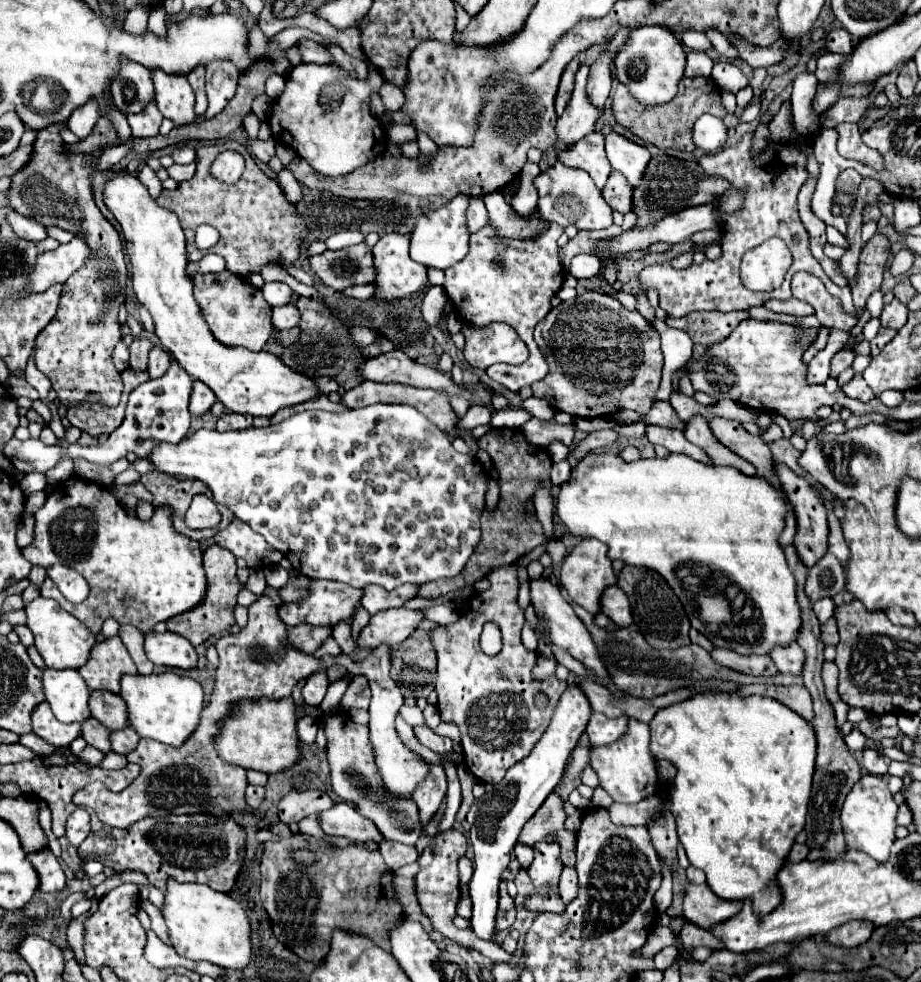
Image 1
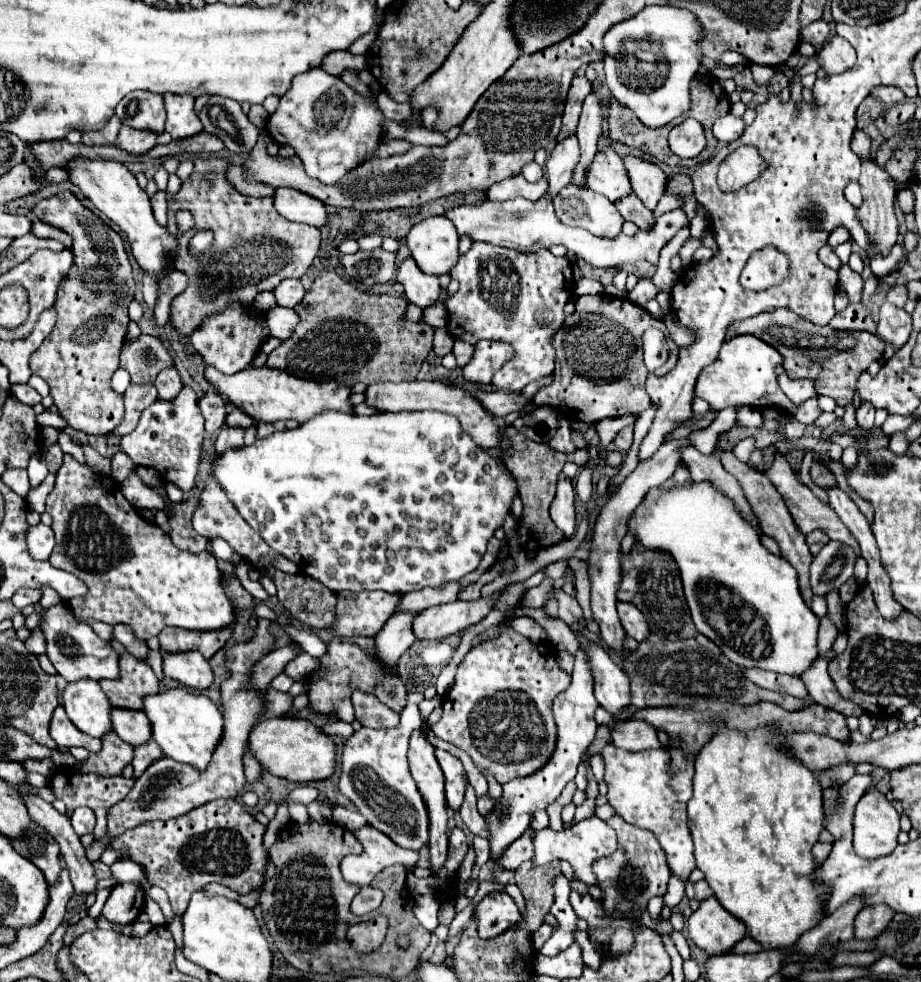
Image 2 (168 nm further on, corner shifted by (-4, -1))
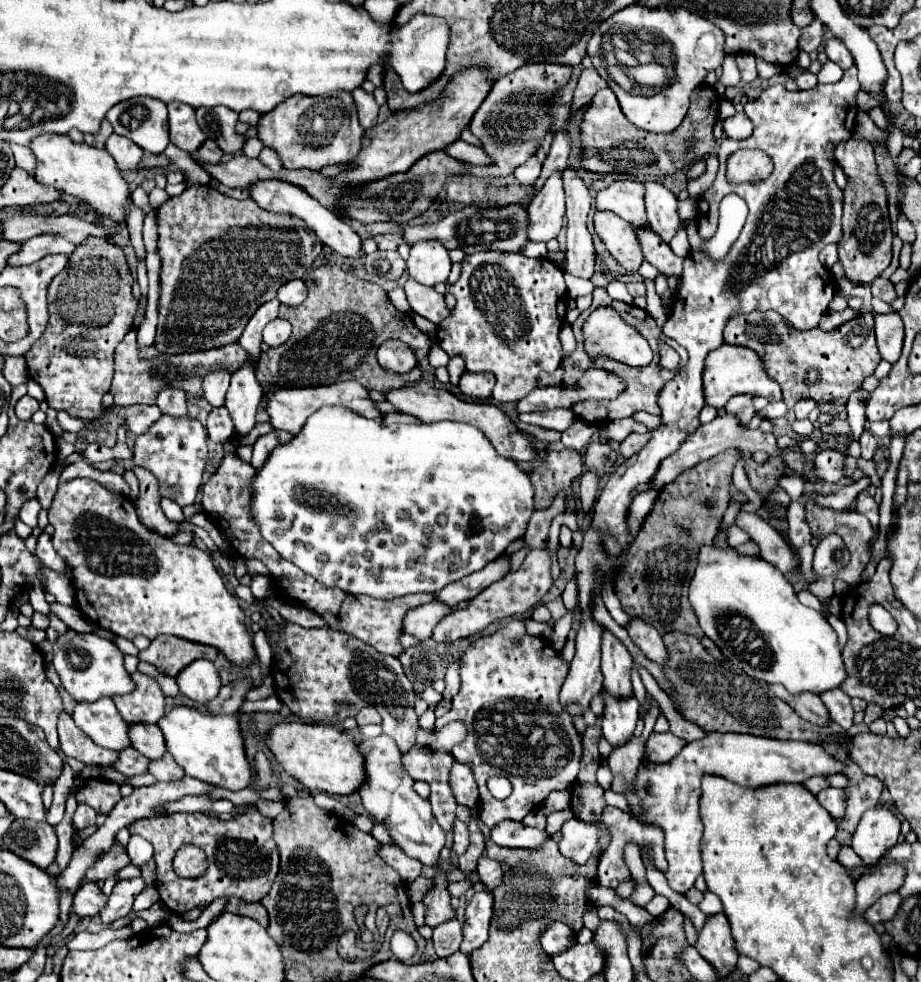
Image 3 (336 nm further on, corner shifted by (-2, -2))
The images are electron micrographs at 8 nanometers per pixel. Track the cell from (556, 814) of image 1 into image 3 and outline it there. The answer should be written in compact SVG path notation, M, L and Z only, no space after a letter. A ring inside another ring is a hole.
M481 857L479 859L479 865L477 865L477 873L483 881L483 885L493 891L497 885L501 885L503 881L503 865L495 859L489 859L489 857Z

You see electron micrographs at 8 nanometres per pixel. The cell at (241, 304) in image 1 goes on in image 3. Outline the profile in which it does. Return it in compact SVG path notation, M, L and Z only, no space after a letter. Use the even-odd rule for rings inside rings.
M225 369L205 373L203 383L201 383L201 387L203 387L203 397L205 397L213 407L223 405L225 393L227 393L227 387L229 387L229 379L231 379L231 373L225 371Z

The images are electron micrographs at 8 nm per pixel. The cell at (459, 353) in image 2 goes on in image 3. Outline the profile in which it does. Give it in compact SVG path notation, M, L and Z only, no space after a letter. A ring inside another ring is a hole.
M453 355L453 357L451 357L451 361L449 361L449 365L447 365L447 369L449 369L451 383L453 383L453 385L457 385L457 383L459 383L461 373L465 371L465 361L463 361L463 357L461 357L461 355Z

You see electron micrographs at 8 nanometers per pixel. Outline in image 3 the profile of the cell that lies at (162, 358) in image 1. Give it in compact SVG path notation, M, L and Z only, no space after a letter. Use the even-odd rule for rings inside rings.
M163 389L157 397L157 407L161 409L161 413L167 413L167 415L173 415L173 417L181 417L187 413L187 405L185 405L187 397L181 389Z

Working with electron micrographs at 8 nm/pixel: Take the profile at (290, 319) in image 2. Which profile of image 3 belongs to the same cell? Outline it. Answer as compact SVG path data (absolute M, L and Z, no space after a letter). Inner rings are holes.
M273 319L265 325L263 329L263 341L269 345L269 347L277 347L281 343L285 343L291 335L291 323L287 319Z

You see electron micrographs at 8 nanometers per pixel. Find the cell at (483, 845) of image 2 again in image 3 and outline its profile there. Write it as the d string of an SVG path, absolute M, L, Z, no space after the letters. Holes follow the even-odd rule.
M449 919L443 925L435 927L433 933L433 945L437 955L451 955L461 945L461 925L457 919Z

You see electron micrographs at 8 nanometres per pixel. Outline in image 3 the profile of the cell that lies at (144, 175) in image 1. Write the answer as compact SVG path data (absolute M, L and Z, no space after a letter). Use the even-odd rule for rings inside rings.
M153 209L151 213L145 215L145 225L143 225L143 241L149 253L153 253L157 249L157 211Z

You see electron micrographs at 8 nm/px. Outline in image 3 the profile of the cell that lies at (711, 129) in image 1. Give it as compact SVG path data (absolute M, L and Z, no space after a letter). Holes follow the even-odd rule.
M737 111L733 117L727 117L727 119L721 119L721 125L723 125L723 133L725 137L729 139L747 139L753 131L753 125L749 121L749 117L743 113L743 111Z

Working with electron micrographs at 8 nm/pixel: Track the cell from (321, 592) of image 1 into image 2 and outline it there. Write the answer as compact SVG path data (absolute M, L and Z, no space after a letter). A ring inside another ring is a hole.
M339 592L337 594L337 620L331 628L335 636L351 638L351 636L375 636L379 628L395 614L395 604L399 604L399 596L391 596L389 592Z

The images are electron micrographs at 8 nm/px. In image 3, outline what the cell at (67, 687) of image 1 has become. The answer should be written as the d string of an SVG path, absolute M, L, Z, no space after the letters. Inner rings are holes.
M101 697L93 703L77 701L73 709L73 721L83 733L87 733L105 749L121 751L131 745L127 737L127 723L121 719L109 697Z

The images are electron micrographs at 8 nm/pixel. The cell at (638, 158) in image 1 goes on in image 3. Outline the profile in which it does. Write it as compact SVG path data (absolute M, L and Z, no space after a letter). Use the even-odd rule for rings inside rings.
M647 181L645 185L645 209L651 229L663 237L663 241L671 241L673 235L681 229L681 219L677 215L677 199L675 195L657 181Z

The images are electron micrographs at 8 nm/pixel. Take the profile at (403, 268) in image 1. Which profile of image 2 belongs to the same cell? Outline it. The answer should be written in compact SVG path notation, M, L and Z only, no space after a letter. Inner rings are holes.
M411 258L399 264L397 282L405 286L405 298L419 308L429 308L439 300L439 294L441 294L439 278L431 274L423 274L417 268L415 260Z

